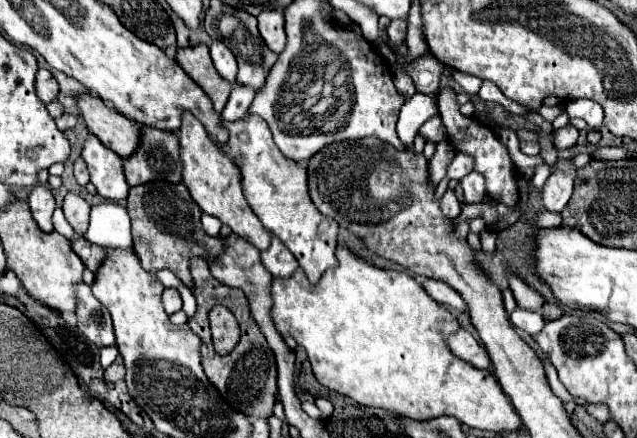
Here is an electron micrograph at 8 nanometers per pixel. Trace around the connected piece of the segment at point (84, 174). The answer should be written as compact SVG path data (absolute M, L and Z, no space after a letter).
M80 157L76 163L74 163L74 177L76 177L76 181L78 181L78 185L86 185L88 181L90 181L90 177L88 177L88 171L86 171L86 163L84 163L84 159Z

